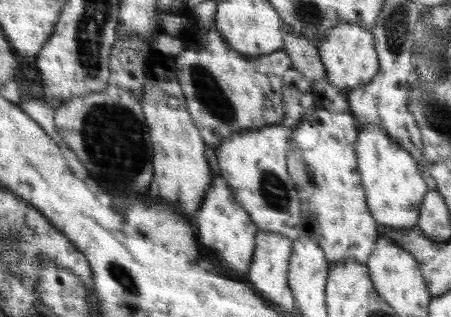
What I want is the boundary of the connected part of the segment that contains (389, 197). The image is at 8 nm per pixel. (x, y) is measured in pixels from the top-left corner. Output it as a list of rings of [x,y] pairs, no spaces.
[[[359,122],[362,130],[358,133],[357,158],[362,183],[368,196],[369,209],[380,225],[396,228],[417,228],[420,210],[426,195],[430,192],[422,176],[417,159],[400,143],[391,139],[388,130],[378,124]]]

